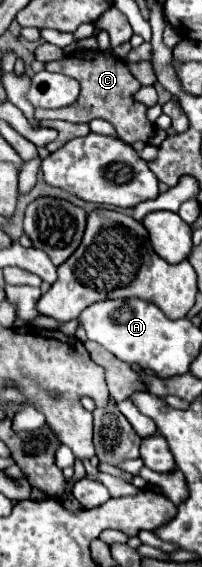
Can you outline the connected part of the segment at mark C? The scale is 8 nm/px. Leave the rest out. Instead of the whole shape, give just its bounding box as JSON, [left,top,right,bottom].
[36,50,154,144]

